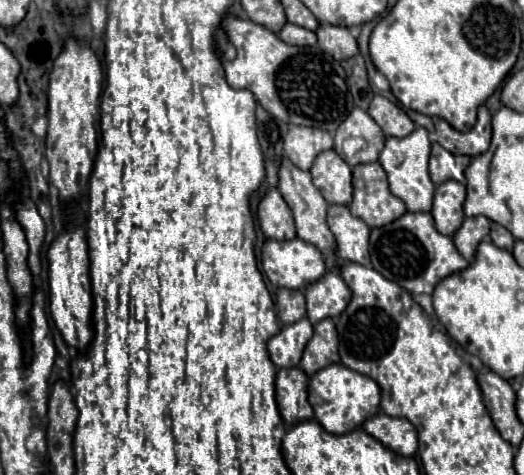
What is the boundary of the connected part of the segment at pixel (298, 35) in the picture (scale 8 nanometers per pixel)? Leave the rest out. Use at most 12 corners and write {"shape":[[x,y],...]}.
{"shape":[[287,22],[279,38],[293,46],[313,46],[315,32]]}

